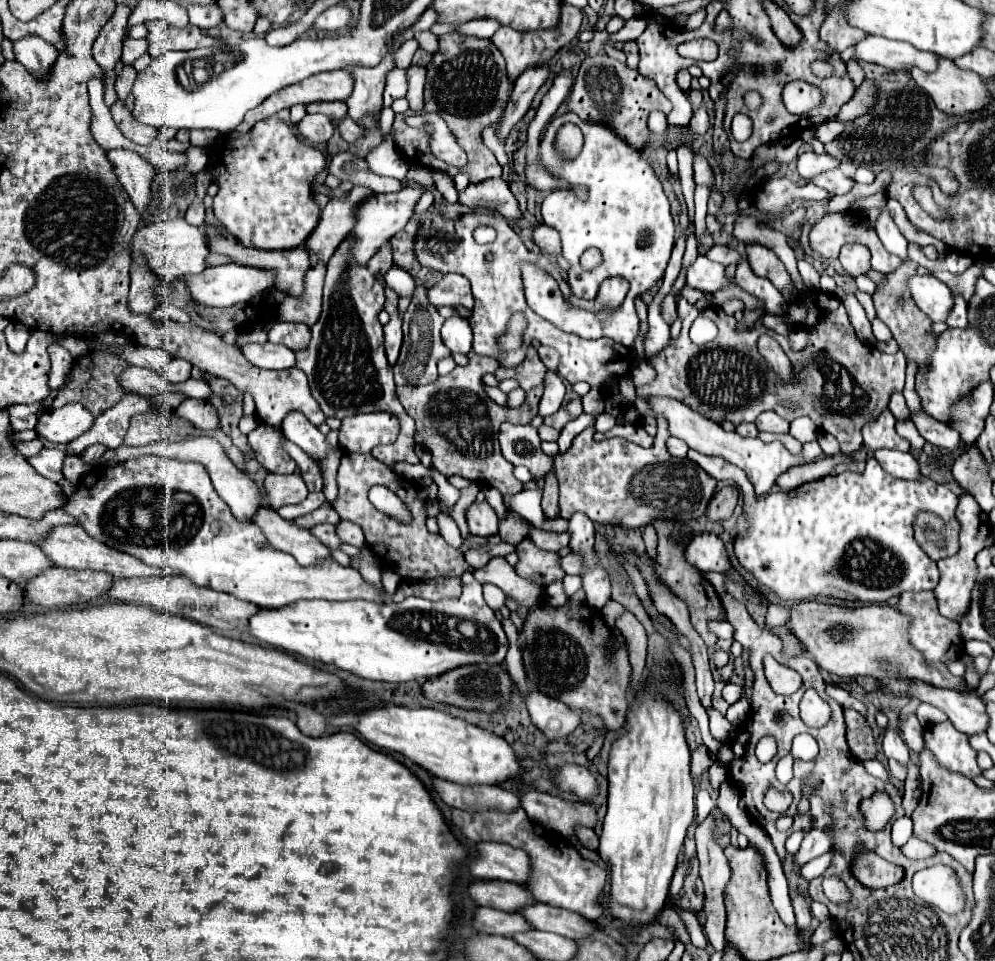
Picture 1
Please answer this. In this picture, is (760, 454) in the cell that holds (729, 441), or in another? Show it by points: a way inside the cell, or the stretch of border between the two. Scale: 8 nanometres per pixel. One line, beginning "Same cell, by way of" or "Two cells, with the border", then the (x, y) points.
Same cell, by way of (760, 453)

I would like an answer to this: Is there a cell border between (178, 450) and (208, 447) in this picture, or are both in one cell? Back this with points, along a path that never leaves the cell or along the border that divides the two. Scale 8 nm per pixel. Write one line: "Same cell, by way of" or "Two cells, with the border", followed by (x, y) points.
Same cell, by way of (193, 449)

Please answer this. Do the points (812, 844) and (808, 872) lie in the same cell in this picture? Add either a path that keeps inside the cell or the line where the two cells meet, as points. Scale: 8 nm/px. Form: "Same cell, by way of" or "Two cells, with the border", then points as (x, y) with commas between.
Two cells, with the border (801, 867), (807, 864), (810, 860), (823, 856), (824, 854), (826, 854), (826, 852), (829, 852), (831, 849), (833, 849)

